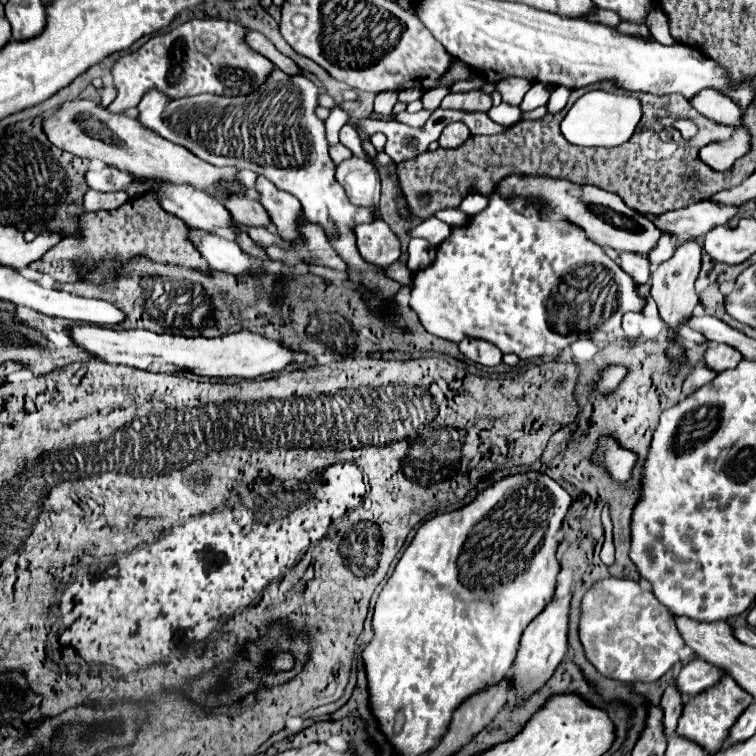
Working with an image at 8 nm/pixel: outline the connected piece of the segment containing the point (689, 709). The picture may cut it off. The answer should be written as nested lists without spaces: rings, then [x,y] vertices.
[[[724,676],[716,686],[700,692],[698,696],[694,696],[690,702],[684,704],[684,712],[678,720],[676,734],[700,744],[706,752],[714,754],[724,746],[732,724],[736,724],[740,714],[752,702],[754,702],[754,698],[744,688],[740,688],[740,684],[736,684],[736,680],[732,680],[732,676]]]

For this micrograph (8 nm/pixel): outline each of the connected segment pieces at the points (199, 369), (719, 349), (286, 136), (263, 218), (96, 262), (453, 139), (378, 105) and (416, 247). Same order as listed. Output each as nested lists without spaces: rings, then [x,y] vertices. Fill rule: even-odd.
[[[74,326],[70,330],[76,346],[84,346],[86,350],[98,354],[108,364],[128,364],[140,370],[150,372],[194,372],[198,376],[210,378],[258,378],[268,372],[282,370],[288,362],[292,362],[294,352],[284,348],[280,342],[268,340],[260,334],[240,330],[236,334],[220,336],[220,338],[186,338],[172,334],[154,334],[148,330],[116,330],[116,328],[100,328],[100,326]]]
[[[716,344],[706,350],[704,360],[706,360],[708,368],[722,372],[726,368],[734,368],[742,360],[742,354],[736,348],[732,348],[730,344]]]
[[[274,70],[260,90],[238,98],[198,94],[180,100],[170,100],[168,96],[150,90],[148,94],[144,94],[144,98],[138,104],[138,112],[140,112],[138,120],[146,128],[158,132],[162,138],[192,150],[196,156],[200,156],[202,160],[214,166],[236,166],[238,170],[242,168],[254,170],[266,176],[270,182],[274,182],[280,190],[286,190],[292,196],[296,196],[302,204],[304,216],[308,216],[308,220],[316,220],[316,224],[324,228],[328,242],[332,242],[336,252],[340,252],[340,258],[348,264],[348,280],[362,286],[360,292],[364,304],[368,304],[368,308],[372,308],[376,316],[392,316],[396,308],[396,294],[402,286],[396,280],[392,280],[384,268],[372,268],[372,264],[364,264],[364,260],[360,260],[360,252],[356,252],[356,236],[352,236],[352,224],[372,222],[374,212],[370,208],[360,208],[350,204],[342,186],[336,182],[334,178],[336,166],[328,156],[324,122],[314,114],[314,108],[318,106],[316,96],[318,96],[318,88],[314,86],[312,80],[304,76],[286,76],[284,72]]]
[[[230,196],[224,200],[224,206],[230,210],[232,218],[238,224],[264,226],[264,228],[272,226],[272,220],[270,220],[268,212],[264,212],[264,206],[248,196]]]
[[[152,192],[126,200],[120,208],[114,210],[86,212],[78,218],[78,226],[80,232],[76,236],[66,236],[40,260],[32,262],[30,268],[48,274],[56,284],[74,284],[80,280],[90,284],[106,284],[120,280],[122,264],[136,256],[146,256],[152,262],[176,264],[198,270],[202,274],[210,274],[208,262],[200,258],[196,246],[192,246],[188,240],[190,228],[180,218],[164,212]]]
[[[448,124],[448,128],[444,128],[444,132],[440,136],[440,146],[456,148],[456,146],[464,144],[468,138],[470,138],[470,132],[464,124]]]
[[[384,91],[379,93],[374,100],[373,111],[382,115],[392,113],[398,101],[398,91]]]
[[[412,238],[410,246],[408,246],[408,252],[410,252],[408,268],[412,272],[418,272],[420,268],[426,268],[436,256],[436,248],[432,244],[428,244],[426,240],[422,240],[422,238]]]

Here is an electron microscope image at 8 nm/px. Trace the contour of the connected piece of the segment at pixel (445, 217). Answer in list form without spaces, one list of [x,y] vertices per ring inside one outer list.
[[[450,208],[450,210],[440,210],[434,214],[438,220],[450,224],[450,226],[458,226],[458,224],[464,224],[466,222],[466,214],[460,210],[460,208]]]

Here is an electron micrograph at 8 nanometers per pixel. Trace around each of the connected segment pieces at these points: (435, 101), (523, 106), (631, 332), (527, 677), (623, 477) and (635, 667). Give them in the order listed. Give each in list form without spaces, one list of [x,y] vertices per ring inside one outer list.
[[[432,88],[432,90],[424,92],[424,96],[422,96],[424,110],[434,112],[434,110],[440,106],[440,102],[442,102],[442,98],[444,98],[446,94],[448,94],[448,90],[444,90],[444,88]]]
[[[532,84],[532,88],[526,92],[526,98],[520,102],[520,110],[526,112],[538,106],[544,106],[554,90],[556,90],[556,84]]]
[[[627,312],[622,319],[622,329],[627,338],[638,338],[641,335],[641,320],[644,318],[642,313]]]
[[[566,594],[562,598],[554,598],[524,630],[522,640],[520,640],[520,648],[518,648],[518,656],[516,656],[516,664],[514,664],[514,686],[516,686],[516,694],[520,698],[526,698],[528,694],[532,694],[534,690],[538,690],[554,672],[554,668],[562,662],[562,658],[566,656],[566,634],[568,634],[568,616],[570,616],[570,600],[572,594]]]
[[[600,436],[592,454],[592,464],[602,466],[616,484],[626,484],[632,478],[632,470],[638,462],[638,454],[620,446],[614,436]]]
[[[604,578],[598,580],[588,594],[582,600],[582,616],[580,616],[580,640],[586,650],[588,660],[598,668],[600,674],[622,680],[622,682],[654,682],[662,674],[668,672],[672,664],[680,660],[678,650],[684,646],[684,640],[680,638],[680,632],[674,624],[674,618],[670,616],[668,608],[652,596],[652,592],[646,592],[638,586],[634,580],[620,580],[620,578]]]

